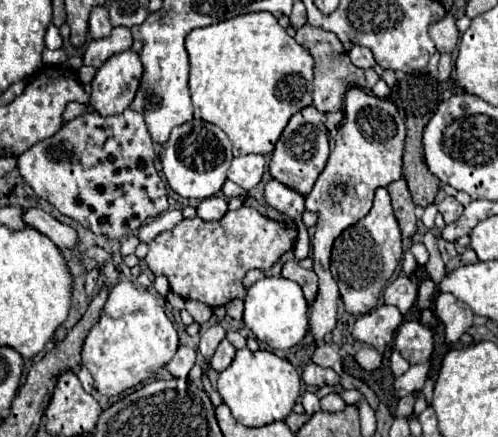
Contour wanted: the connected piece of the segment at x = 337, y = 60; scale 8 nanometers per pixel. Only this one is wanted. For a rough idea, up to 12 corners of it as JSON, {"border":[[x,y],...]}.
{"border":[[304,24],[294,40],[314,58],[314,106],[338,112],[368,88],[340,40]]}

